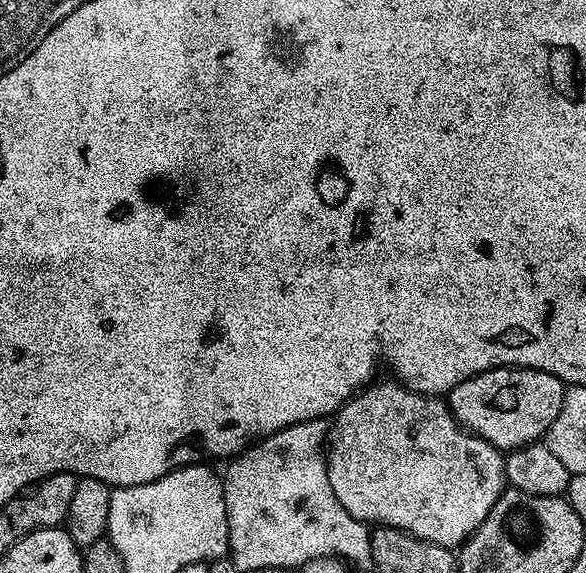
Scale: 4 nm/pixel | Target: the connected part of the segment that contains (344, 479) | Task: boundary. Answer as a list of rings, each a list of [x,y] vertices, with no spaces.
[[[376,381],[374,384],[360,389],[348,402],[343,403],[339,407],[333,421],[330,423],[329,449],[326,451],[325,457],[327,460],[329,484],[333,487],[333,496],[337,496],[337,500],[341,500],[341,508],[345,508],[345,512],[349,512],[349,516],[353,516],[359,522],[368,523],[372,527],[392,526],[398,530],[404,530],[406,534],[417,536],[426,542],[458,548],[481,525],[485,520],[485,516],[489,516],[493,504],[497,504],[497,500],[508,485],[504,451],[498,450],[493,444],[486,442],[484,438],[479,438],[475,434],[468,434],[456,422],[455,417],[451,415],[451,407],[447,405],[442,397],[419,394],[417,391],[410,390],[408,386],[404,386],[398,381],[390,381]]]

